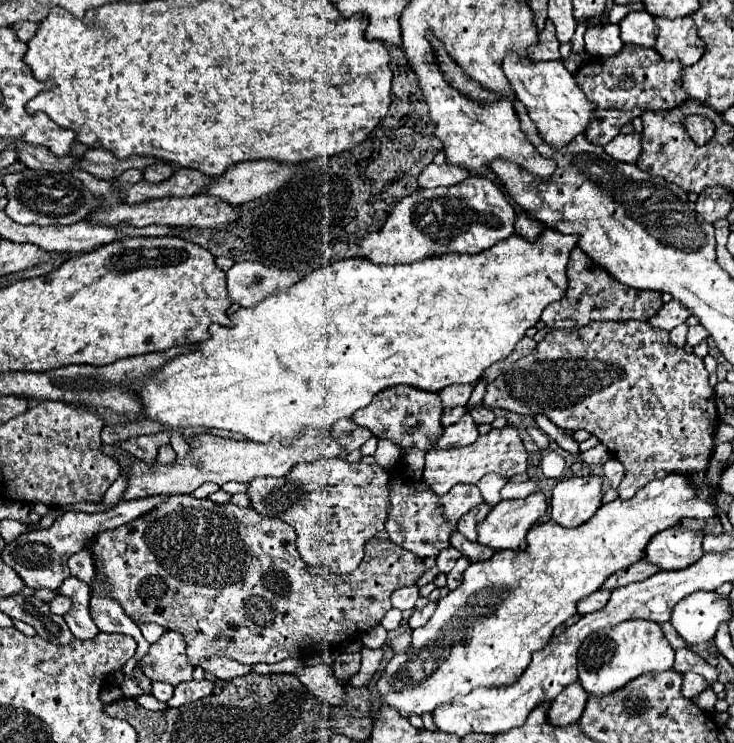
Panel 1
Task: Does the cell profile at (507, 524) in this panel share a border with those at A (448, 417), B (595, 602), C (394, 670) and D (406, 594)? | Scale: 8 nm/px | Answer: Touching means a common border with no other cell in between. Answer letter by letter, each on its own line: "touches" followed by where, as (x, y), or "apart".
A: apart
B: apart
C: touches (518, 550)
D: apart

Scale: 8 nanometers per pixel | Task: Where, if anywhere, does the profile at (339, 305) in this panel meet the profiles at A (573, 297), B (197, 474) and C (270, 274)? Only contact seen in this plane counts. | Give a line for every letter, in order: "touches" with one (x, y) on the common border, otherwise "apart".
A: touches (567, 283)
B: touches (281, 442)
C: touches (272, 294)

